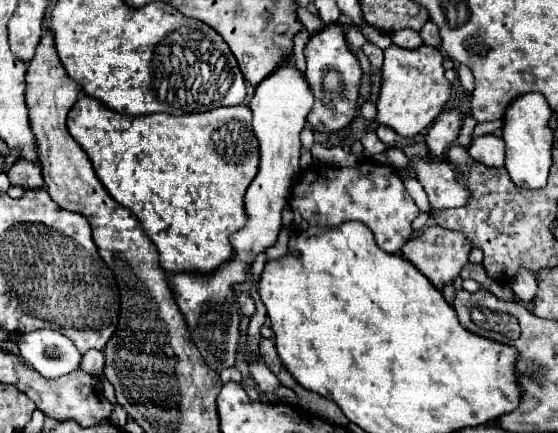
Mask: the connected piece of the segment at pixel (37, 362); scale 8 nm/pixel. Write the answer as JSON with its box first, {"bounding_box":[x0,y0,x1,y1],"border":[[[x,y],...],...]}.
{"bounding_box":[19,329,81,379],"border":[[[41,329],[41,331],[33,331],[27,335],[19,335],[19,353],[23,357],[23,361],[27,365],[31,365],[37,373],[41,373],[45,379],[55,379],[61,375],[67,375],[75,369],[79,369],[79,361],[81,355],[75,351],[75,345],[71,345],[71,341],[67,337],[63,337],[59,331],[51,331],[51,329]]]}

